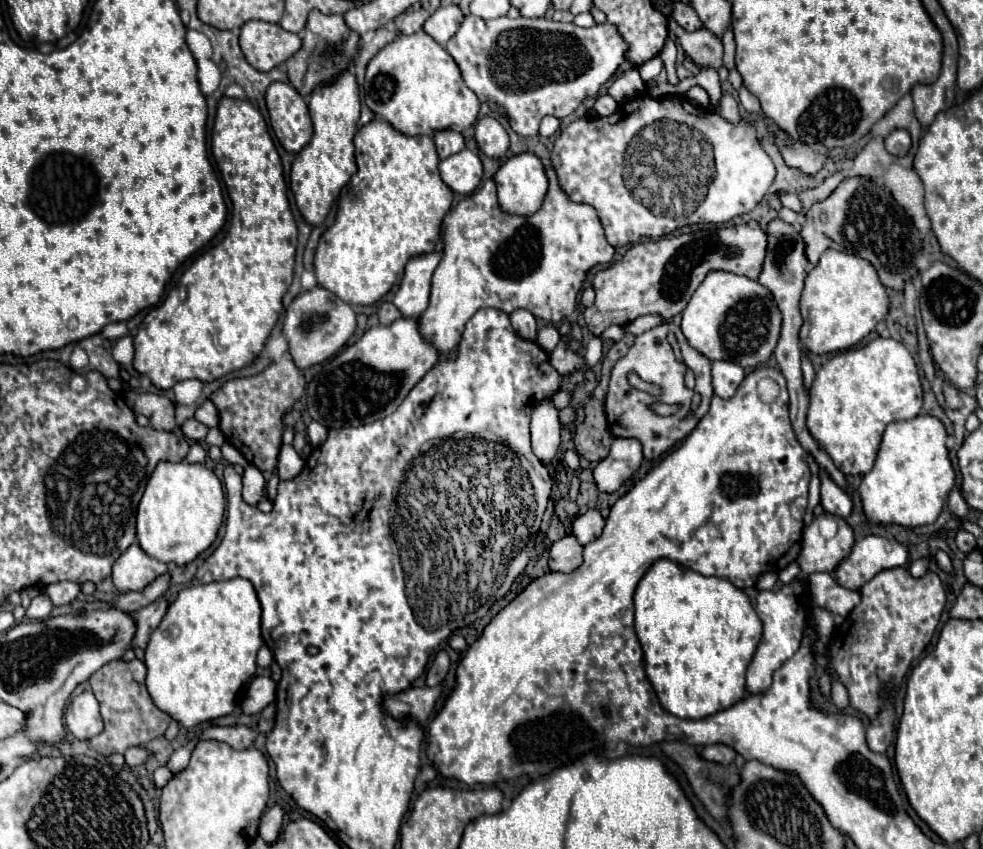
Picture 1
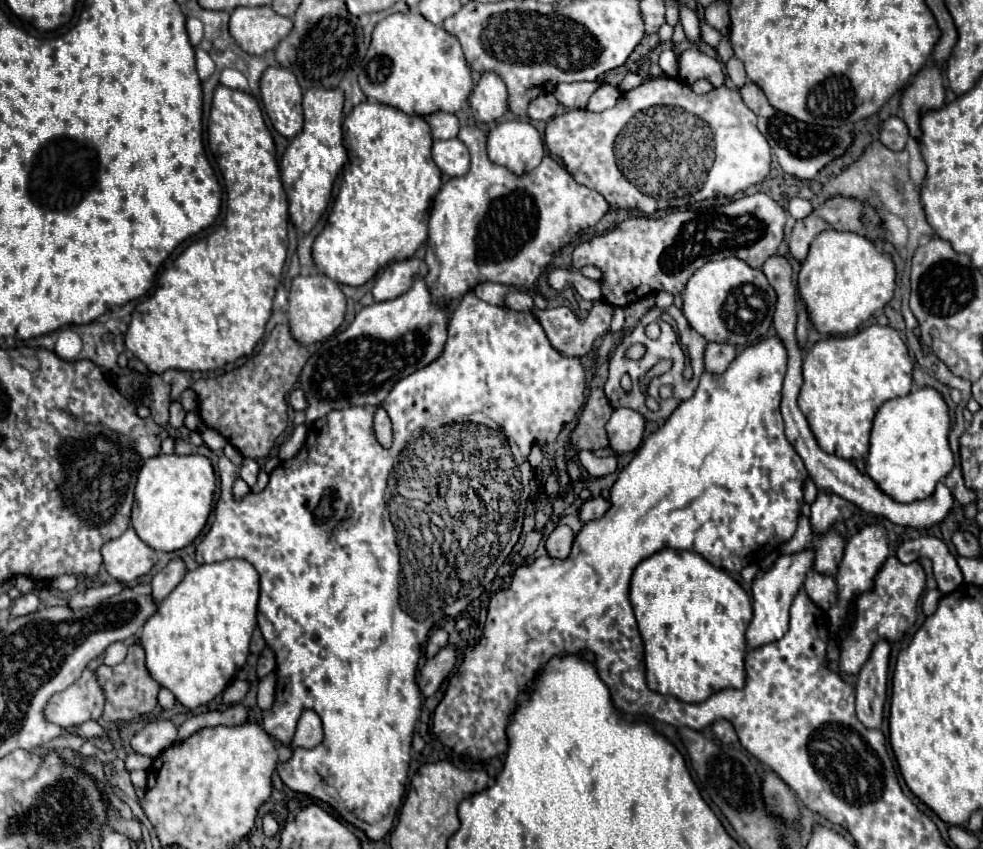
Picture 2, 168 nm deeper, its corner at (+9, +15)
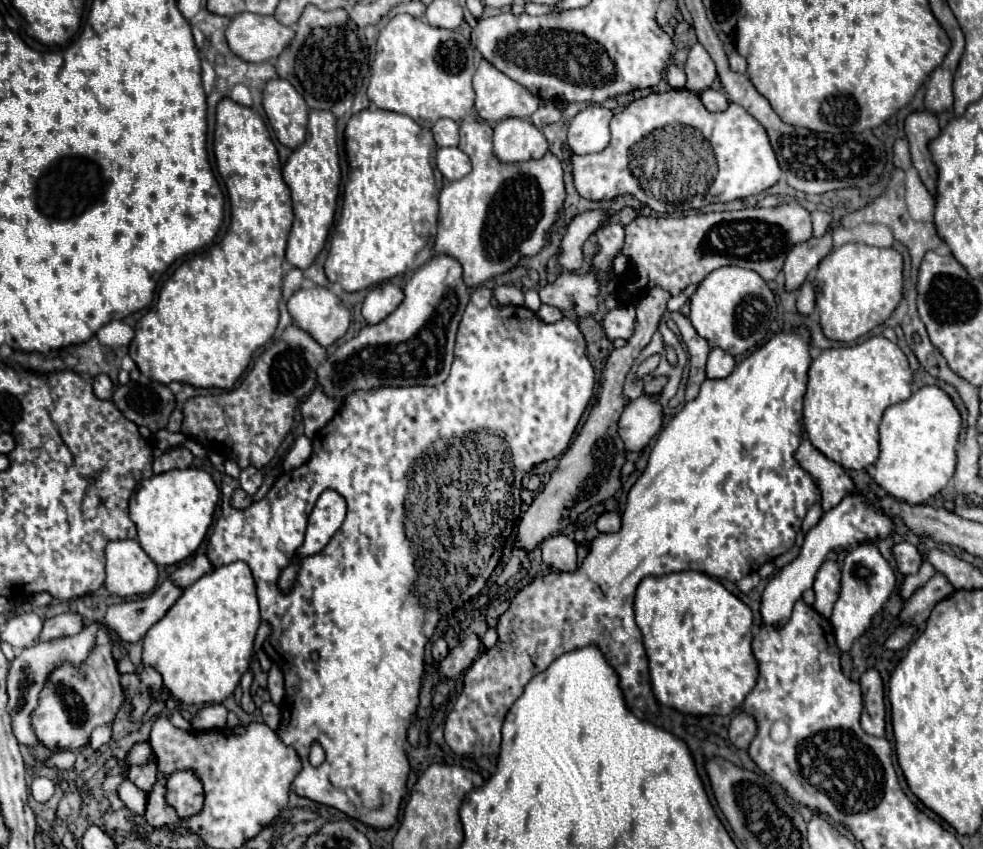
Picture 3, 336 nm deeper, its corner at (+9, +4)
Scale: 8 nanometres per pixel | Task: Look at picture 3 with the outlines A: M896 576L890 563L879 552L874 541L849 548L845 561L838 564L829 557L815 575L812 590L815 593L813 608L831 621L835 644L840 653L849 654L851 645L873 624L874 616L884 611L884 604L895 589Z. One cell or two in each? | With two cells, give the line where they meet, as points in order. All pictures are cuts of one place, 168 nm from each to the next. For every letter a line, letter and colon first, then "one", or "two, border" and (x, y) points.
A: two, border (841, 566), (838, 595), (833, 603), (828, 619)

